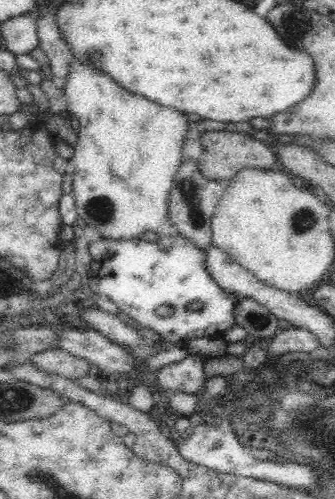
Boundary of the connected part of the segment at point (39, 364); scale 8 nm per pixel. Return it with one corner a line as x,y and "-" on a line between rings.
45,350
31,355
29,362
47,374
57,374
77,379
93,372
92,365
83,358
67,354
63,350

